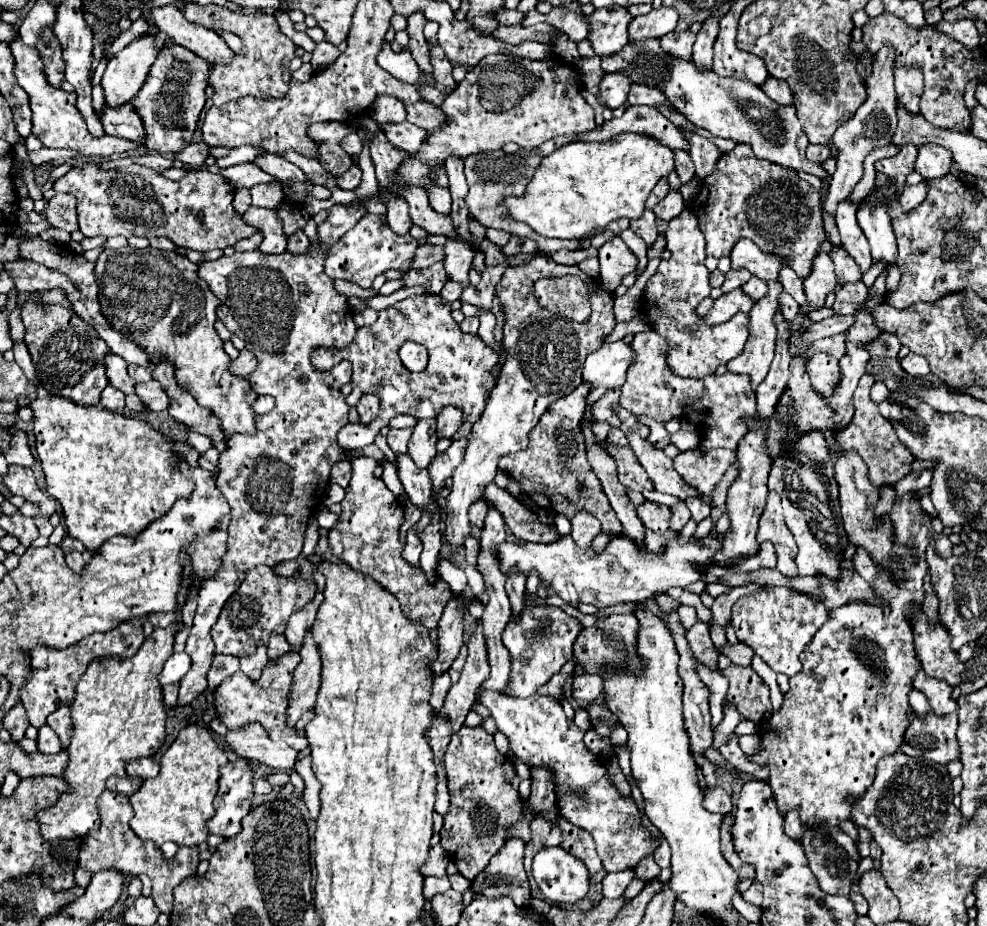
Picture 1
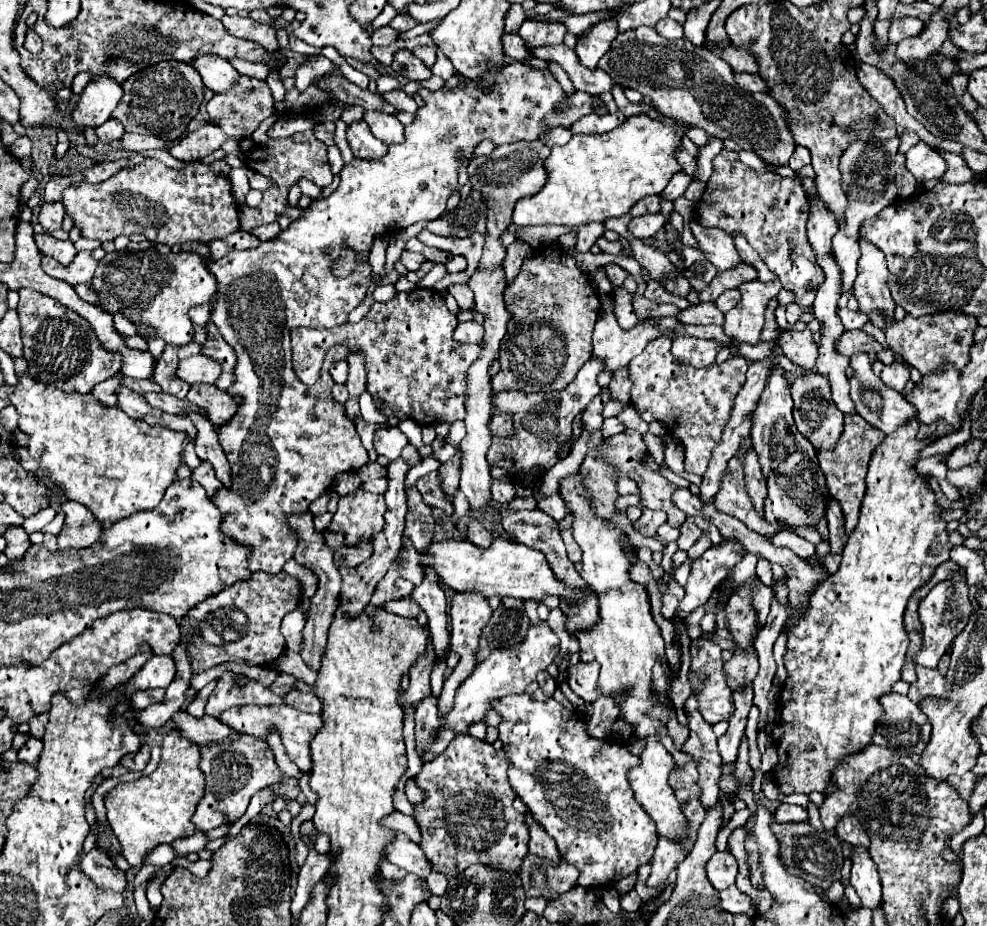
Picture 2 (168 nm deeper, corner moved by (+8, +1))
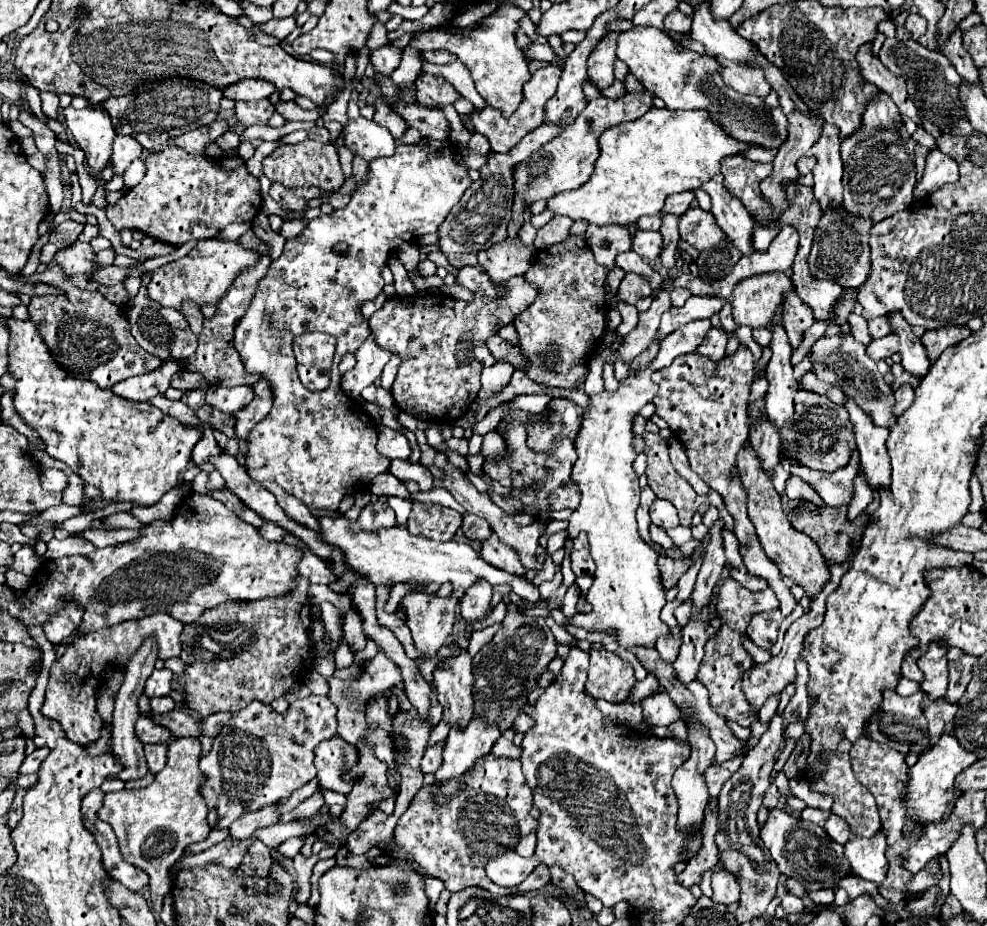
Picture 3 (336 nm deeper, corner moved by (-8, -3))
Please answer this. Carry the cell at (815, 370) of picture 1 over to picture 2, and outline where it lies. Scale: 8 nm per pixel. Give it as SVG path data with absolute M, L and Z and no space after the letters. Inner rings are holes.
M784 329L784 335L780 335L780 343L784 343L784 355L804 371L814 371L816 359L818 359L818 343L812 339L812 331L794 331Z

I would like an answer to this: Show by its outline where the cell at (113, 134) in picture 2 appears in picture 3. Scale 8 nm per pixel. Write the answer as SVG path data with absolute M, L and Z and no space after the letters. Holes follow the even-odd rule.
M118 135L114 139L114 155L112 155L112 171L114 175L122 175L124 169L142 155L142 147L136 139Z

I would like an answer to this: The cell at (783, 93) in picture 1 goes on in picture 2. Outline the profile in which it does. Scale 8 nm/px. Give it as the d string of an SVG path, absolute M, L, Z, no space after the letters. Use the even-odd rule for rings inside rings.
M736 73L736 83L744 89L744 91L750 91L750 93L766 93L766 83L760 75L752 75L752 73Z

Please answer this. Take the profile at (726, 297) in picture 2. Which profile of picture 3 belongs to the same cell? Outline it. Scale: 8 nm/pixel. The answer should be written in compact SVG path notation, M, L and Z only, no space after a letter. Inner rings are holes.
M726 303L724 307L722 307L722 311L720 311L720 327L726 331L726 333L734 333L736 329L738 329L738 325L736 325L736 321L732 319L732 305L730 303Z

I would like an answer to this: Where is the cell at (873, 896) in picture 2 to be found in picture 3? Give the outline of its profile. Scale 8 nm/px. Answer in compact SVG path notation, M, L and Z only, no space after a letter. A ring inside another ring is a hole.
M878 831L872 839L864 839L860 835L852 835L844 845L844 857L850 867L862 877L880 883L888 871L888 861L884 857L886 851L886 835Z

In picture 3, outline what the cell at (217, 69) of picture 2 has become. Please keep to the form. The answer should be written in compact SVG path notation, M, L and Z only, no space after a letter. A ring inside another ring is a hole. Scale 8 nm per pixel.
M244 79L244 83L236 83L228 89L224 89L224 97L232 99L232 101L250 101L250 99L268 99L272 93L276 91L276 87L272 87L272 83L264 83L264 81L250 81Z

